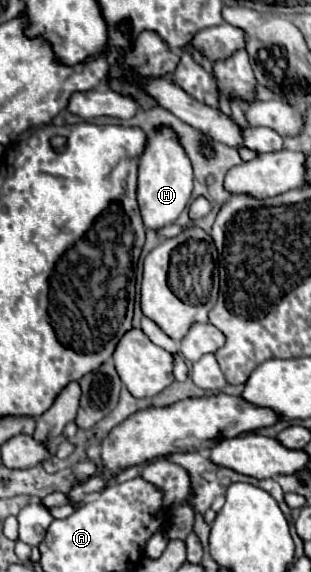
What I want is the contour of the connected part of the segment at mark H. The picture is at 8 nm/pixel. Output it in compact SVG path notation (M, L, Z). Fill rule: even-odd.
M163 127L151 135L143 155L139 157L139 181L137 181L137 203L145 229L161 229L177 221L181 211L187 207L193 191L193 169L185 151L177 143L171 129Z

